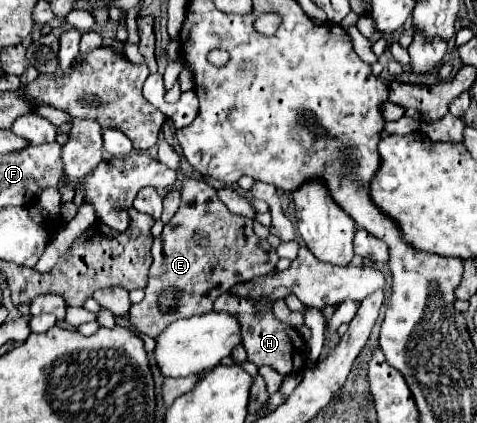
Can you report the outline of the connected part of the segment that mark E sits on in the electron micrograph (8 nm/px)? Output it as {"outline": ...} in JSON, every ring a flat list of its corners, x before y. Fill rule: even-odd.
{"outline":[[187,178,181,184,181,206,175,218,163,228,161,236,155,238,151,254,153,264,149,270,149,284,145,288,145,298,139,304,133,304,129,310,129,320,147,336,157,338,171,322,179,318,191,318,201,316,213,310,213,300,219,298,219,294,227,292,235,282,247,282,251,278,257,278,259,274,269,274,277,266,277,252,275,248,255,236,253,232,253,220,237,216,227,210,227,206,217,198,217,190,203,180]]}

